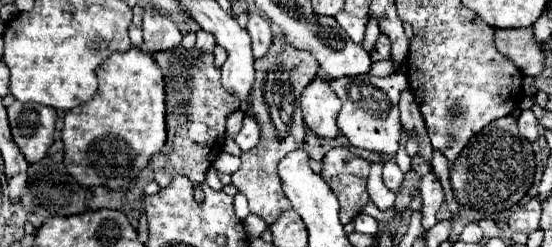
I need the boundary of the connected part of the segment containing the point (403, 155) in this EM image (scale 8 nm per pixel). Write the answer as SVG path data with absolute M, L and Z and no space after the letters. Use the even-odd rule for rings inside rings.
M402 127L400 148L395 156L395 159L399 168L404 174L406 174L411 168L411 157L406 153L406 150L405 150L405 144L408 139L409 139L409 136L406 130L404 130L404 128Z

